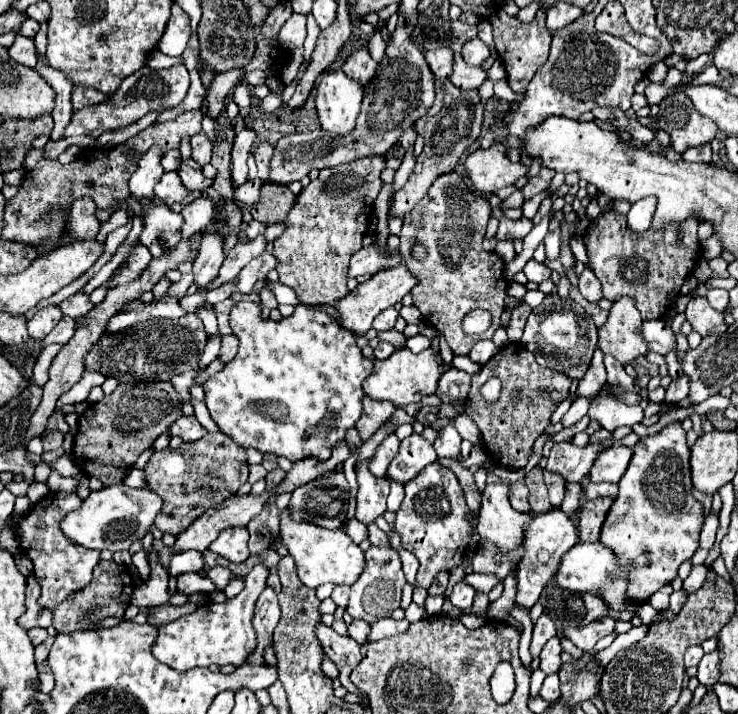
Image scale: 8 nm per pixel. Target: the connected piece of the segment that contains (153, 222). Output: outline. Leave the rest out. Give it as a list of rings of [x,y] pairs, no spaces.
[[[142,202],[146,208],[144,214],[144,232],[140,242],[152,252],[152,256],[162,256],[170,252],[182,240],[182,216],[172,212],[168,206],[152,206],[152,202]]]

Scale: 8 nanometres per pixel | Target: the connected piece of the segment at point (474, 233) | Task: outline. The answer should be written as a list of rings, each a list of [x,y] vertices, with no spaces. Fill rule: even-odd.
[[[456,172],[446,176],[438,176],[438,180],[430,186],[428,196],[404,218],[404,226],[400,232],[400,256],[408,266],[418,284],[412,288],[414,306],[422,312],[422,318],[440,330],[452,348],[454,354],[468,356],[474,342],[470,336],[464,336],[460,322],[462,318],[476,308],[488,310],[492,314],[492,324],[486,332],[482,332],[476,340],[492,338],[492,334],[500,328],[500,314],[506,310],[504,298],[506,280],[504,280],[504,260],[498,252],[488,252],[482,248],[484,232],[492,208],[486,198],[468,190],[462,178]],[[414,242],[422,242],[428,248],[428,258],[416,262],[408,256],[408,248]]]

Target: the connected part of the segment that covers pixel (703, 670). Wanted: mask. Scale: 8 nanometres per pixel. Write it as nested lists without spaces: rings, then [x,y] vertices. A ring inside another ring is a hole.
[[[720,652],[706,654],[698,664],[698,680],[702,686],[714,686],[720,676]]]

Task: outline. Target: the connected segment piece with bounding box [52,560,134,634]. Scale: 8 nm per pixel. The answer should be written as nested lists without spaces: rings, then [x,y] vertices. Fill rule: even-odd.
[[[102,560],[98,562],[98,568],[94,568],[94,580],[74,592],[74,596],[70,596],[70,600],[64,600],[58,608],[54,608],[54,628],[58,632],[76,632],[76,630],[88,630],[94,628],[98,622],[102,622],[104,618],[124,618],[124,612],[130,604],[130,592],[134,590],[134,582],[130,578],[130,574],[116,564],[114,560]]]

